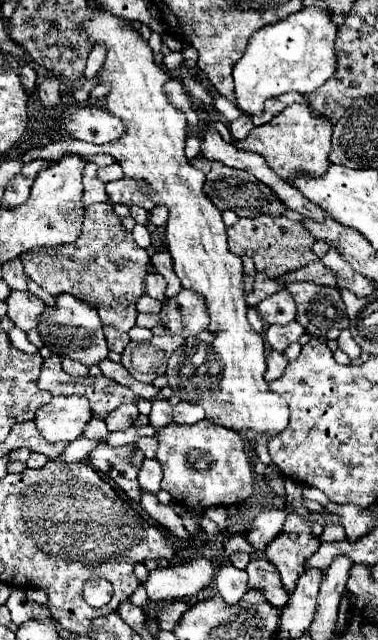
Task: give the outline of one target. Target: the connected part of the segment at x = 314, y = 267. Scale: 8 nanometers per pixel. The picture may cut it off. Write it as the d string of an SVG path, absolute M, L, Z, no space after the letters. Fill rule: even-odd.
M316 260L316 264L308 264L308 268L300 268L296 272L288 272L286 276L280 278L282 284L292 282L292 280L312 280L316 284L336 286L336 276L332 276L330 268L324 268L322 260Z

